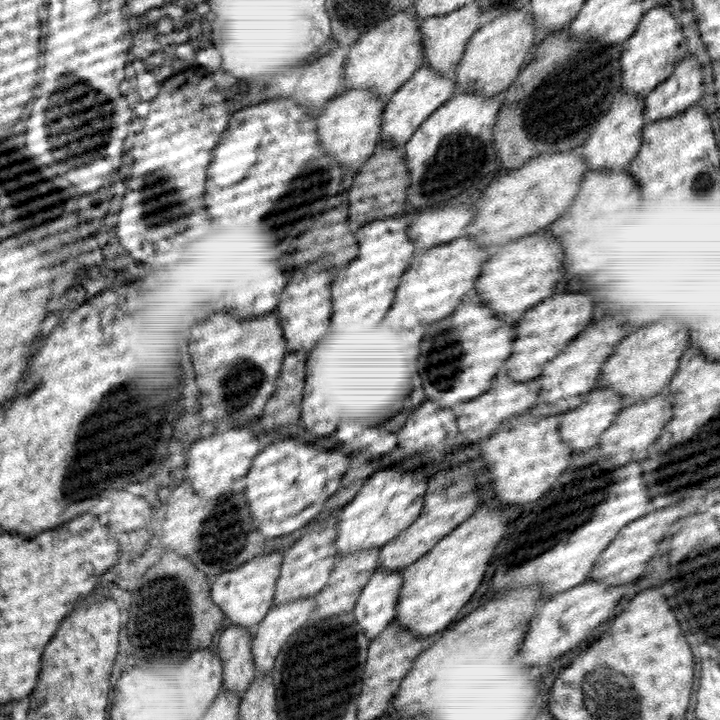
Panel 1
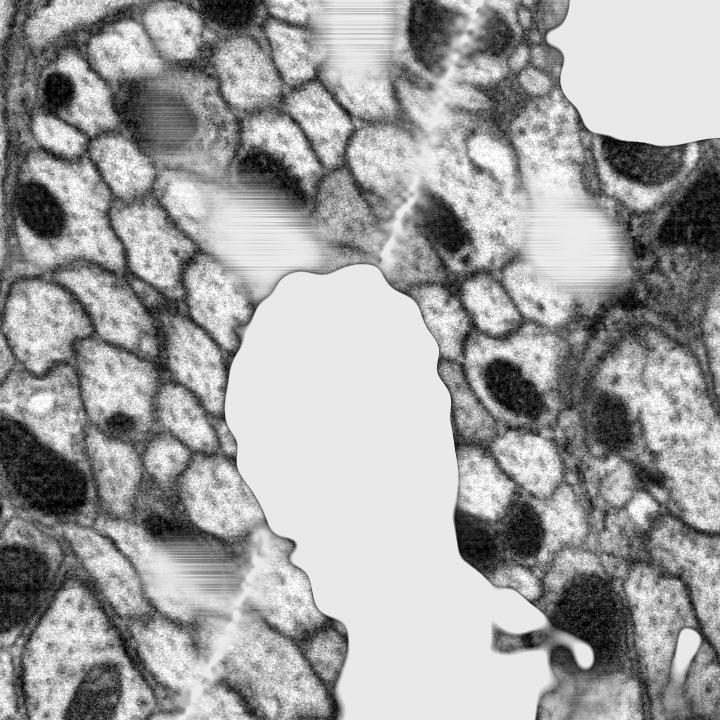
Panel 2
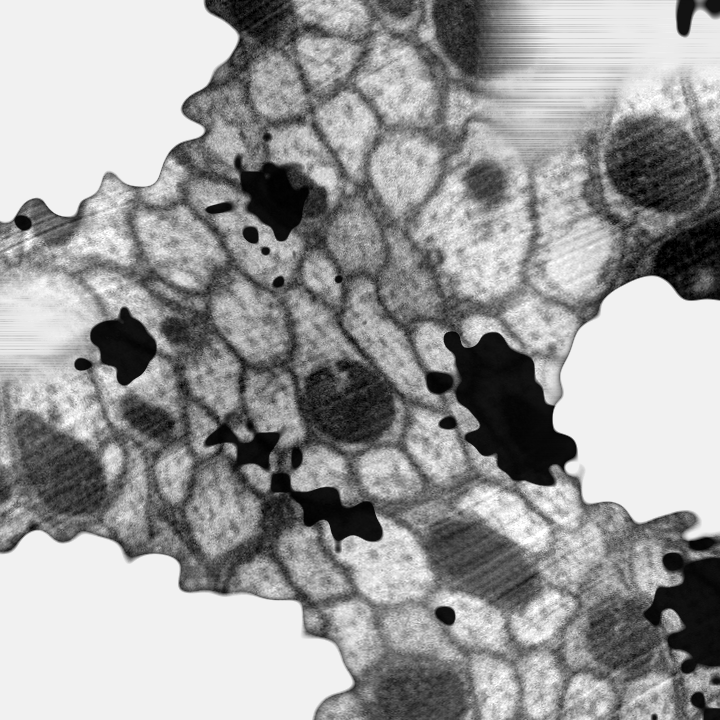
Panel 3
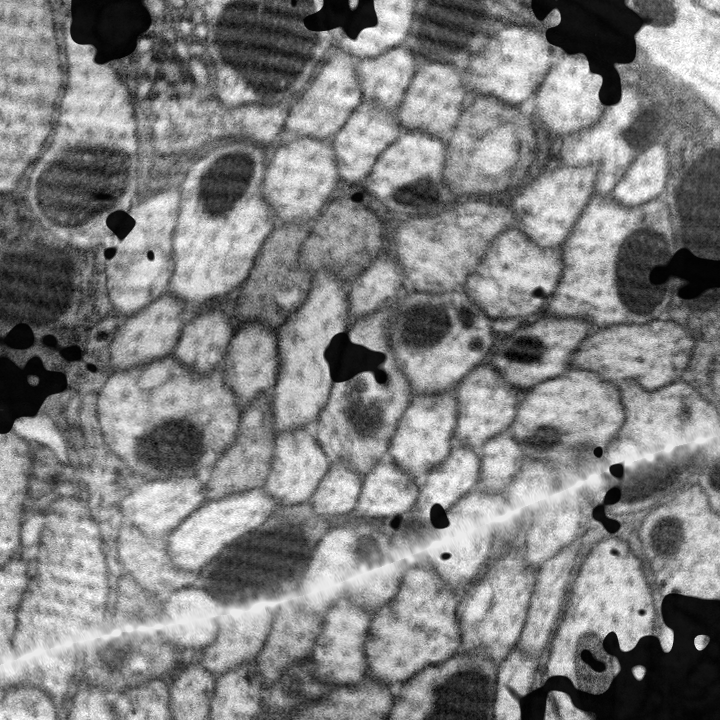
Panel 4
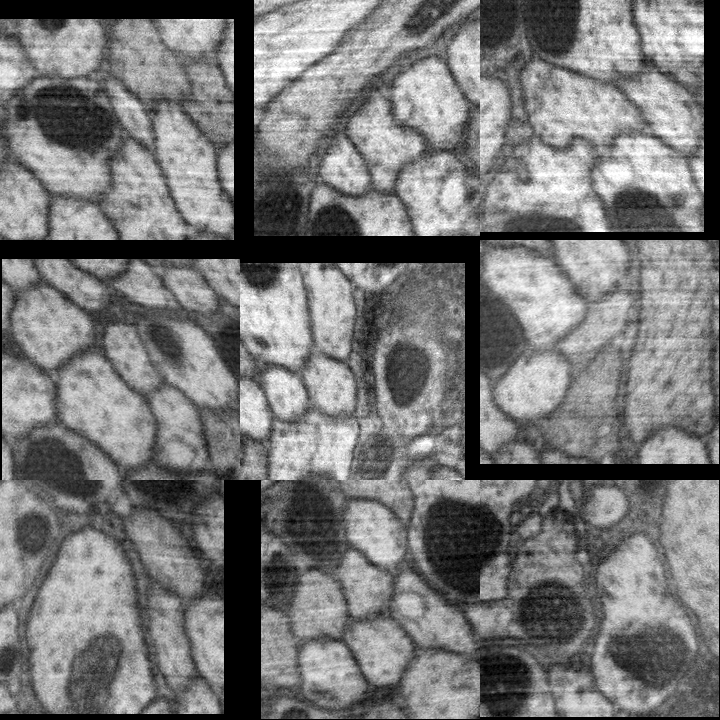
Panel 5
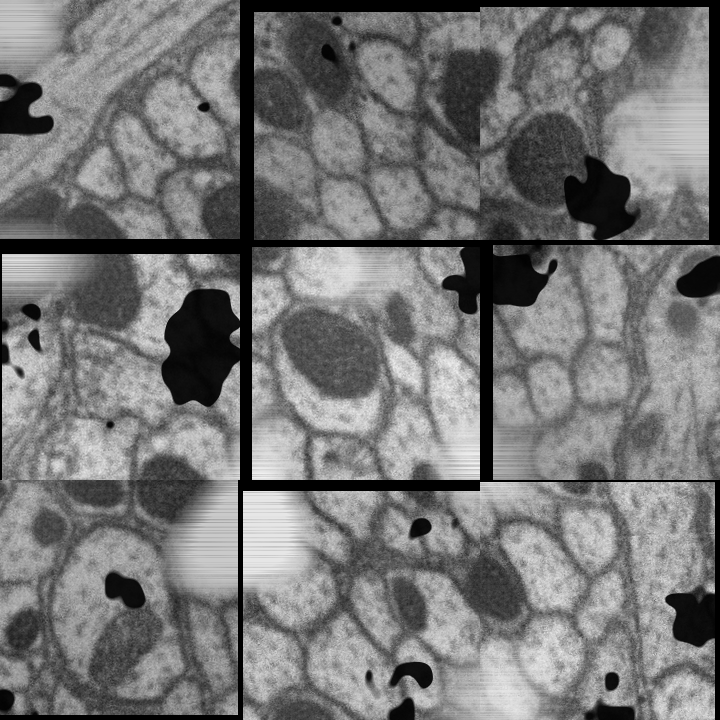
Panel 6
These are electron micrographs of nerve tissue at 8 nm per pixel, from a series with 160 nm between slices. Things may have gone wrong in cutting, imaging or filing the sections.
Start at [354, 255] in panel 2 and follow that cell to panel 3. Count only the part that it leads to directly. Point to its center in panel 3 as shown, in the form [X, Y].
[385, 343]

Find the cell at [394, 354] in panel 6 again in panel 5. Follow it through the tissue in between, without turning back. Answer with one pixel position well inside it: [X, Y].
[131, 111]

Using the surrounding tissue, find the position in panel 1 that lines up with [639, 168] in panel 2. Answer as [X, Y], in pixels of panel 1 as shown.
[83, 168]

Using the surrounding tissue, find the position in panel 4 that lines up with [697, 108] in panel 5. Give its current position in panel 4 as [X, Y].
[482, 360]

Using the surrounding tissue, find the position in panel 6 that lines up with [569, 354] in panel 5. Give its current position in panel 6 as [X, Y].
[568, 610]

